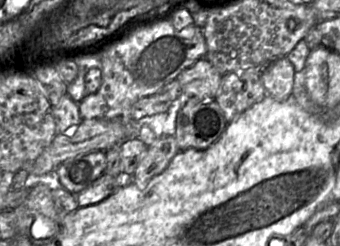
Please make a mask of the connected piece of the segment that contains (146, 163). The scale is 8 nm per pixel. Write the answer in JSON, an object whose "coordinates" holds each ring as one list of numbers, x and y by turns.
{"coordinates":[[157,136,154,142,148,146,134,174,130,177,130,181,141,189,145,188,153,177,161,174,167,168,178,152,175,136]]}

